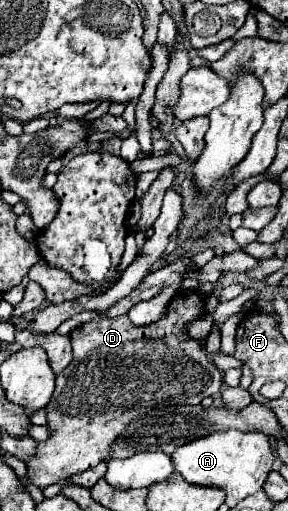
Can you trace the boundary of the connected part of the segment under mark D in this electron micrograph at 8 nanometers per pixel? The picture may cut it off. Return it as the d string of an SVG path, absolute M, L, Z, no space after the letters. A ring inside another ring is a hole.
M198 290L176 294L168 304L168 312L158 322L148 326L134 326L130 318L122 314L116 318L102 316L90 320L70 332L74 358L68 364L68 370L62 370L62 374L56 376L56 390L46 406L48 428L52 430L52 436L38 444L36 456L28 462L28 478L36 486L46 488L108 460L120 434L130 426L132 420L144 416L150 408L166 404L200 404L206 396L220 392L222 374L210 362L204 344L188 338L188 334L180 328L204 314L202 304L206 304L206 298L198 294Z

